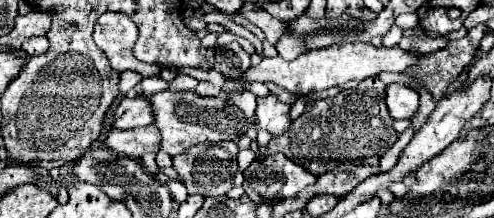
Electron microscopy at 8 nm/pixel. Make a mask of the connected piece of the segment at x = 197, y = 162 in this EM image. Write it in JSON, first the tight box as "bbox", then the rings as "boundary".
{"bbox":[172,140,238,196],"boundary":[[[232,140],[224,142],[202,142],[186,150],[184,154],[178,154],[172,158],[176,172],[184,178],[184,186],[188,194],[200,194],[200,196],[222,196],[232,188],[234,174],[238,170],[236,162],[238,146]]]}

